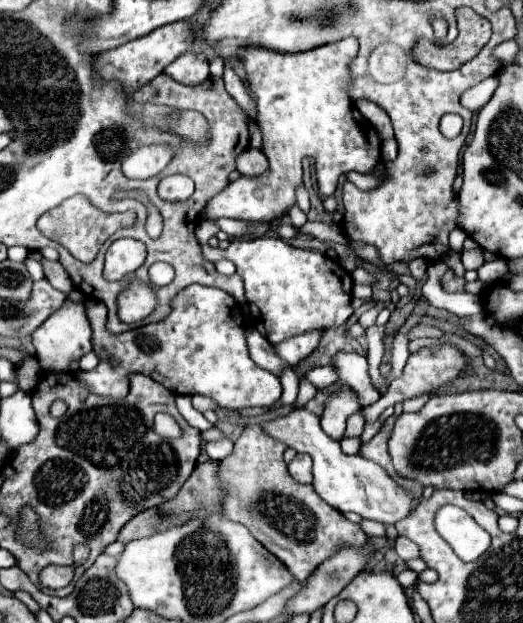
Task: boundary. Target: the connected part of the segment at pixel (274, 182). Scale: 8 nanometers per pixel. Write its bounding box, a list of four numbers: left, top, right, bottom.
[206,36,380,224]

